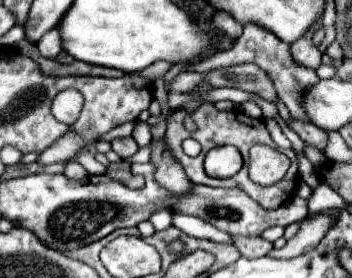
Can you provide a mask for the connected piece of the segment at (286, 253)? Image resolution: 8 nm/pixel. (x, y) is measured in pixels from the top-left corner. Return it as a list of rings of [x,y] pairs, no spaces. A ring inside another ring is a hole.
[[[317,214],[317,216],[309,216],[301,222],[301,228],[299,232],[287,240],[285,248],[281,250],[271,250],[269,256],[275,256],[275,258],[295,258],[303,252],[309,252],[313,250],[321,240],[323,236],[327,234],[327,230],[335,224],[335,218],[331,214]]]

